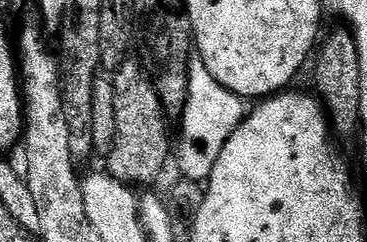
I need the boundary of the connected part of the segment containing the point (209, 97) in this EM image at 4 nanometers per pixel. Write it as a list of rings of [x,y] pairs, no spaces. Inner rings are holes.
[[[199,56],[189,61],[188,102],[180,117],[183,136],[179,142],[179,150],[175,152],[175,164],[184,179],[204,183],[208,181],[223,146],[234,130],[239,127],[245,117],[245,106],[242,97],[227,90],[221,83],[216,82],[210,70]]]

